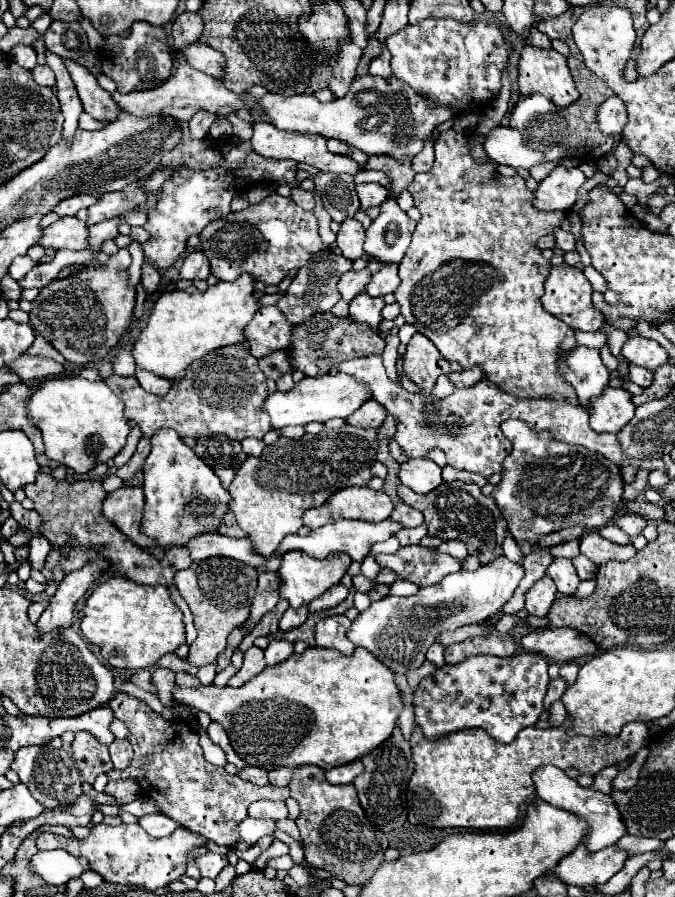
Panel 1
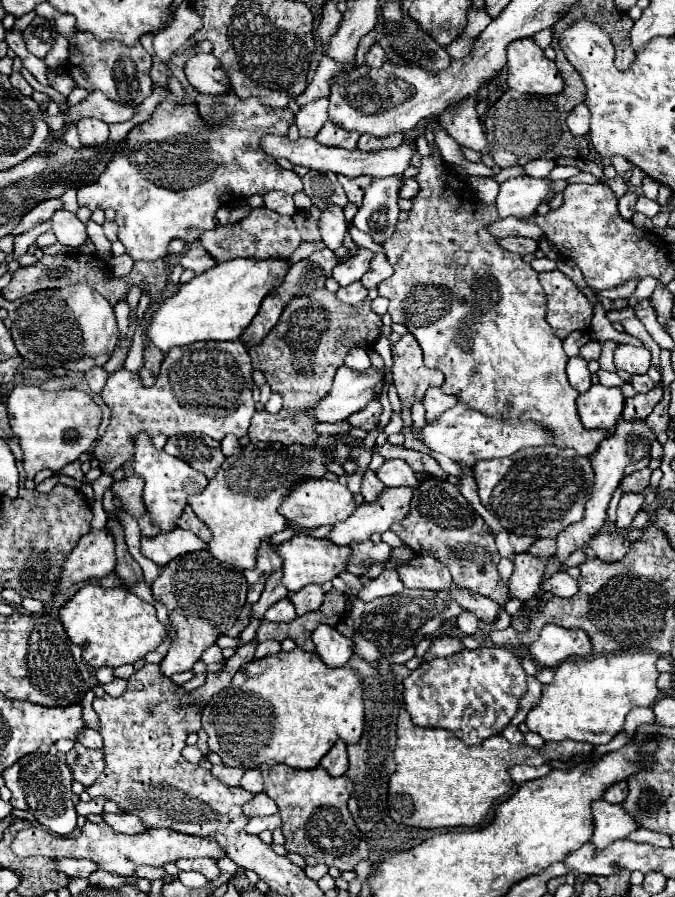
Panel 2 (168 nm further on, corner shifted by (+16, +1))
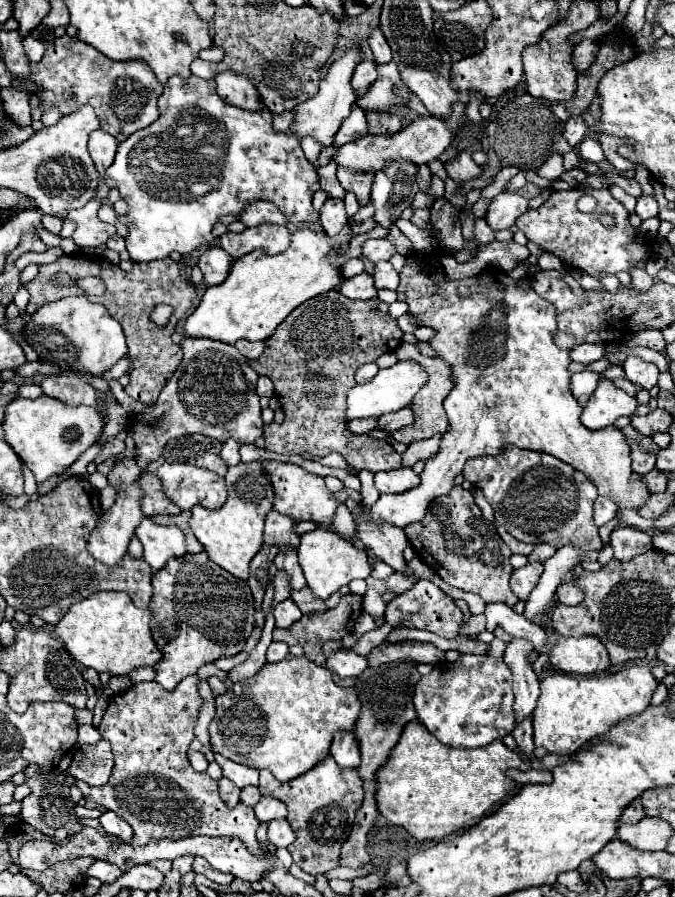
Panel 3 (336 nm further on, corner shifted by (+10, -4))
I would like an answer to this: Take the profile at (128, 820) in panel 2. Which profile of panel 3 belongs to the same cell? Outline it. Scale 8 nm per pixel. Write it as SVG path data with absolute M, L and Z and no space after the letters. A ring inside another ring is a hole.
M112 811L102 813L100 823L102 823L102 827L106 829L108 835L114 835L114 837L118 837L118 839L122 839L122 841L130 841L132 835L134 835L132 827L130 827L124 819L118 819L116 813L112 813Z

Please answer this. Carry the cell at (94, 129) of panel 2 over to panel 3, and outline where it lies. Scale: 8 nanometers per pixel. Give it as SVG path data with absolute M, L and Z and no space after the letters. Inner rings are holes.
M102 129L90 133L88 151L90 151L90 157L100 173L104 173L108 169L108 165L114 161L116 147L118 147L118 141L110 133L106 133Z

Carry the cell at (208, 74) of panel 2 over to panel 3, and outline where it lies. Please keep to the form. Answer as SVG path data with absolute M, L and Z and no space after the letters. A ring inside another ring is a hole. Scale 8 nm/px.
M222 71L214 77L216 91L222 101L242 107L242 109L258 109L262 103L258 101L258 91L254 89L252 81L234 73L234 71Z

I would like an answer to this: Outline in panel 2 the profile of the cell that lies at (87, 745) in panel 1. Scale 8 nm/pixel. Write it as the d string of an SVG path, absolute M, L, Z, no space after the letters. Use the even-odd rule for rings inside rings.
M76 742L76 746L66 754L66 764L72 770L74 780L82 782L88 788L104 770L104 752L84 748Z

